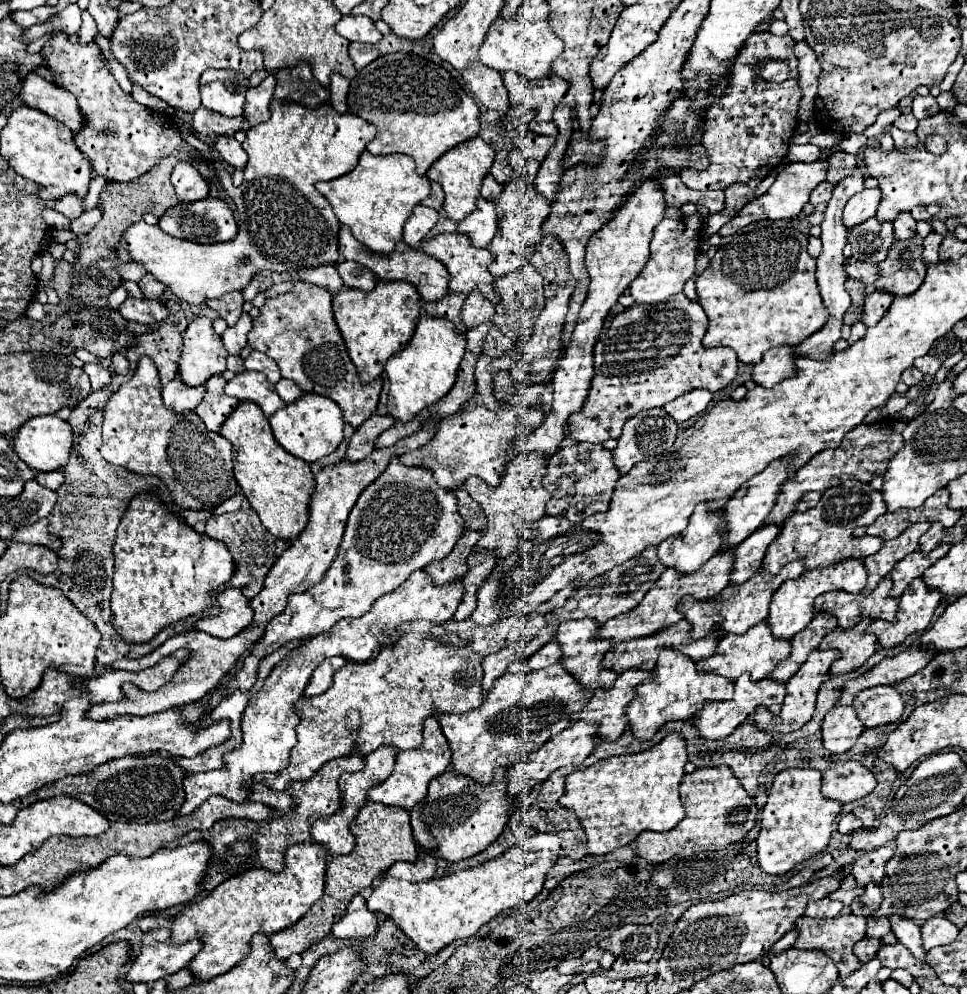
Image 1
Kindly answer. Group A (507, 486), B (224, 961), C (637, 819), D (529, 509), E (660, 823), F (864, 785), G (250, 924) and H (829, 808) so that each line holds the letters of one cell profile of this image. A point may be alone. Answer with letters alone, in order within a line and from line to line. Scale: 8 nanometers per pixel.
A D
B G
C E
F
H

